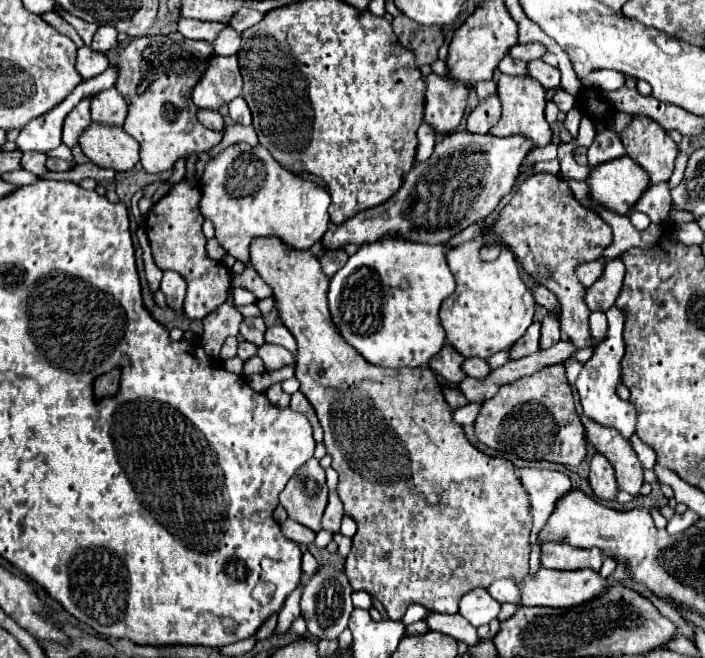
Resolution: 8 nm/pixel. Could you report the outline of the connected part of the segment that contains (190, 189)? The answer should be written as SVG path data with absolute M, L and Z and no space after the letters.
M181 180L167 196L153 204L147 214L145 228L153 250L155 264L161 270L175 270L187 282L185 314L189 318L203 318L227 300L231 290L231 270L221 260L211 260L205 252L207 238L201 232L203 214L199 212L199 186Z

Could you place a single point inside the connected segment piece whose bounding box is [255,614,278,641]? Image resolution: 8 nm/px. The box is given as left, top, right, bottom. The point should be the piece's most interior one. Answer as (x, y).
(266, 630)

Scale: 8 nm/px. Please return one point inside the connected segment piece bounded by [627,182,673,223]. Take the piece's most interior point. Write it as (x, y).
(657, 199)

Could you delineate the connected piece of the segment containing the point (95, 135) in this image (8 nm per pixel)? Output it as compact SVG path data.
M91 124L79 138L85 156L99 168L131 170L139 162L139 142L123 128Z

